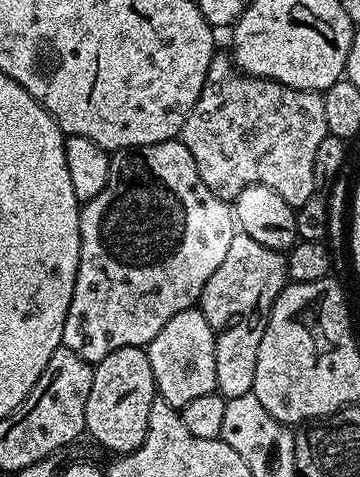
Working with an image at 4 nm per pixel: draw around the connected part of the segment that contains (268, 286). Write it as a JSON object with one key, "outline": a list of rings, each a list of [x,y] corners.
{"outline":[[[235,232],[220,267],[202,292],[200,308],[214,332],[217,392],[229,399],[254,391],[256,351],[280,291],[288,284],[286,259],[279,250],[256,243],[252,235]]]}

